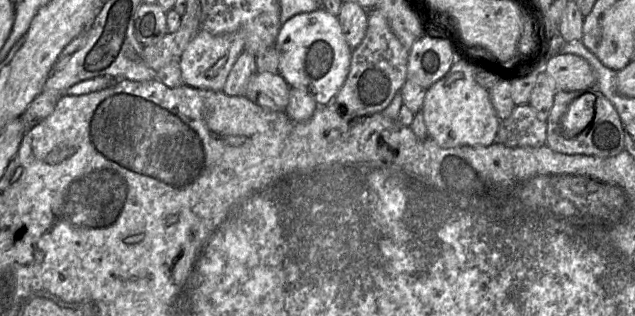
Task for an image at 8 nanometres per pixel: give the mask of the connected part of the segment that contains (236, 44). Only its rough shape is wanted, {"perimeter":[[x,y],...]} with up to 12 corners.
{"perimeter":[[199,30],[179,58],[183,84],[222,91],[242,31]]}

